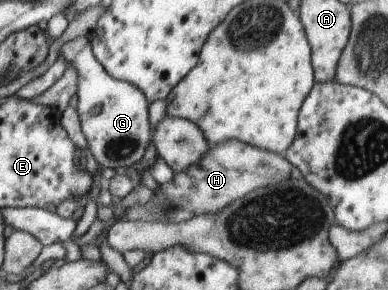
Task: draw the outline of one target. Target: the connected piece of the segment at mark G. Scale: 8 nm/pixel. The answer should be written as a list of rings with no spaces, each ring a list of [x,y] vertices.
[[[78,37],[74,40],[68,41],[62,45],[59,50],[58,58],[66,60],[68,66],[72,64],[78,72],[78,86],[76,88],[76,95],[78,96],[78,111],[80,122],[82,125],[82,132],[86,137],[88,150],[92,152],[96,162],[103,168],[130,168],[134,164],[138,164],[144,154],[148,144],[153,142],[152,124],[150,124],[149,104],[146,96],[142,94],[140,88],[136,88],[130,82],[124,80],[116,80],[112,78],[108,72],[102,68],[98,62],[96,54],[93,52],[90,41],[86,37]]]

